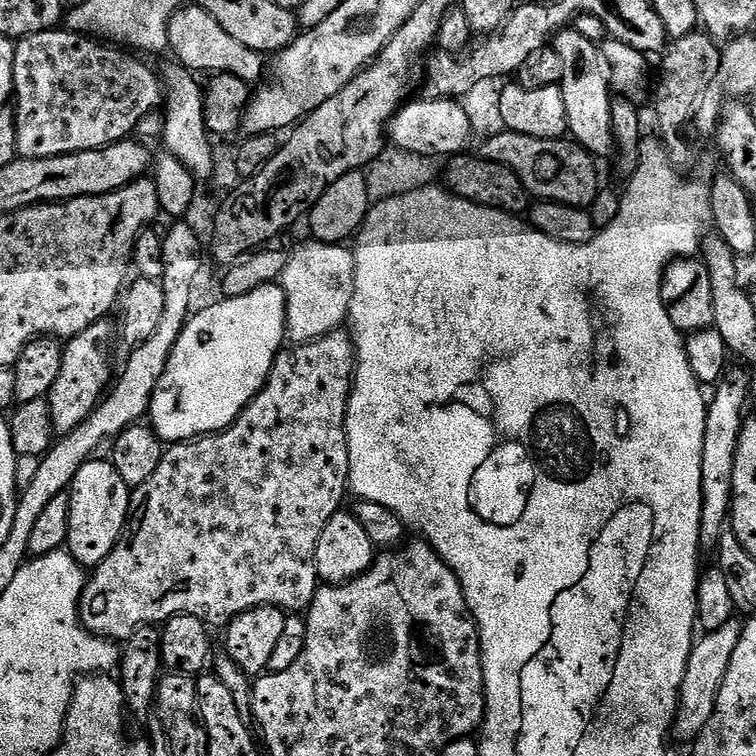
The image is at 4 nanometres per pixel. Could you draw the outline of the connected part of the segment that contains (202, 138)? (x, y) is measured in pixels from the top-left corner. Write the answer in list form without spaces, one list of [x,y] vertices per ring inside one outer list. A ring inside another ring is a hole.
[[[171,62],[162,72],[162,86],[164,89],[164,107],[166,114],[162,116],[165,151],[177,158],[199,181],[209,181],[214,174],[216,154],[212,148],[211,135],[204,118],[204,88],[198,84],[199,80],[191,69],[185,68],[178,62]]]

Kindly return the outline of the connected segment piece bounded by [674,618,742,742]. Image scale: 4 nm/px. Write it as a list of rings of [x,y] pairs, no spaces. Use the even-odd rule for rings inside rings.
[[[734,618],[719,630],[704,632],[692,645],[692,653],[686,662],[686,678],[682,678],[680,705],[676,707],[674,725],[675,735],[677,732],[687,742],[695,741],[696,735],[714,714],[718,690],[722,690],[722,678],[726,678],[726,670],[730,670],[730,658],[734,658],[734,649],[738,647],[741,627],[741,621]]]

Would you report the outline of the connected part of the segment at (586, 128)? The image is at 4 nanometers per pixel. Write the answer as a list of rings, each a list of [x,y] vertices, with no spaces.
[[[575,30],[557,32],[554,47],[566,62],[563,98],[566,101],[566,118],[571,139],[593,157],[608,156],[617,151],[618,141],[612,125],[614,89],[612,71],[603,47],[590,38],[582,38]]]

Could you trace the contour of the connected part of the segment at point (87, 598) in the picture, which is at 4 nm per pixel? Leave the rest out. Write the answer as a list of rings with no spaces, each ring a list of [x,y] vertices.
[[[337,330],[317,340],[311,340],[309,344],[297,344],[285,347],[276,356],[276,361],[270,370],[268,380],[262,386],[260,393],[244,407],[242,414],[233,424],[222,432],[209,432],[207,436],[202,436],[195,440],[173,443],[165,451],[162,462],[158,462],[158,470],[154,470],[154,474],[150,478],[146,478],[146,482],[142,482],[142,486],[138,486],[132,492],[132,501],[128,504],[128,523],[124,526],[124,533],[120,535],[120,543],[114,546],[114,550],[110,550],[108,557],[97,568],[91,569],[90,575],[87,577],[84,593],[80,599],[80,622],[84,625],[84,628],[90,630],[95,636],[107,636],[110,640],[123,642],[130,638],[130,634],[134,634],[134,630],[138,630],[144,624],[160,626],[175,616],[193,616],[209,626],[215,626],[215,624],[227,626],[238,614],[242,614],[246,610],[254,610],[255,608],[283,608],[285,613],[288,614],[300,614],[309,608],[318,587],[318,577],[316,574],[316,547],[318,546],[318,538],[322,538],[322,530],[326,530],[326,522],[330,522],[330,518],[334,518],[334,514],[341,511],[343,504],[340,503],[344,500],[344,492],[346,496],[346,493],[349,491],[350,446],[348,445],[348,399],[352,393],[352,382],[355,375],[356,345],[353,344],[351,335],[347,331]]]

